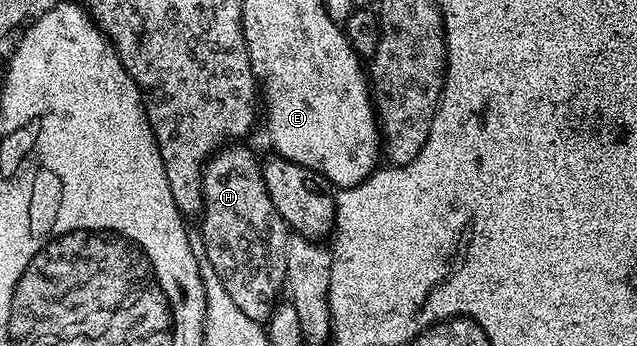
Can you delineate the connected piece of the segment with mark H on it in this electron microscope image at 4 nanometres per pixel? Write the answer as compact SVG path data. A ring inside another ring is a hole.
M243 143L228 144L220 149L219 152L211 154L207 158L207 163L203 167L203 211L199 223L197 232L203 238L205 255L209 259L209 263L213 263L213 271L217 271L217 279L221 279L225 291L229 291L229 299L233 299L233 303L237 303L237 307L241 307L241 311L245 311L245 315L249 315L249 319L260 323L266 322L271 316L275 305L281 300L281 294L287 284L285 279L285 243L289 236L289 230L287 224L281 219L277 207L273 207L273 199L269 199L269 191L265 191L265 179L263 178L263 166L260 158L255 158L254 151L246 149Z

